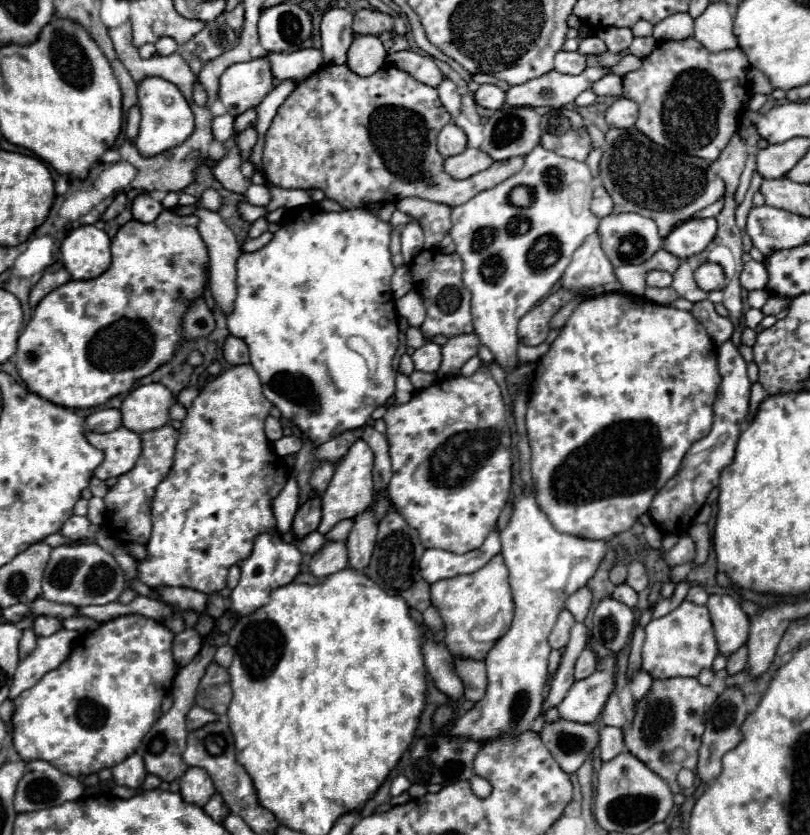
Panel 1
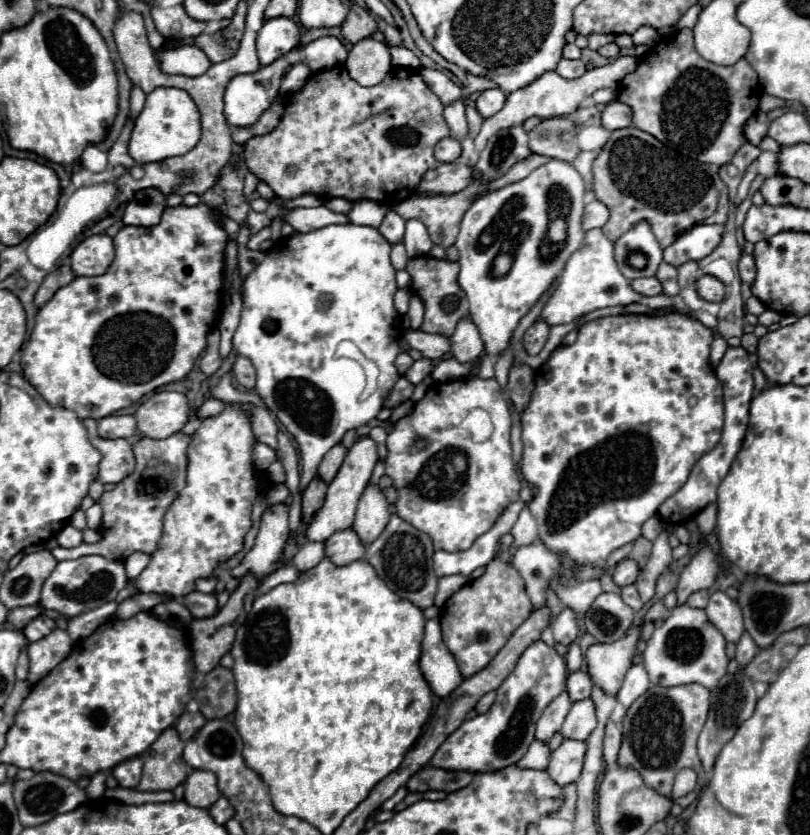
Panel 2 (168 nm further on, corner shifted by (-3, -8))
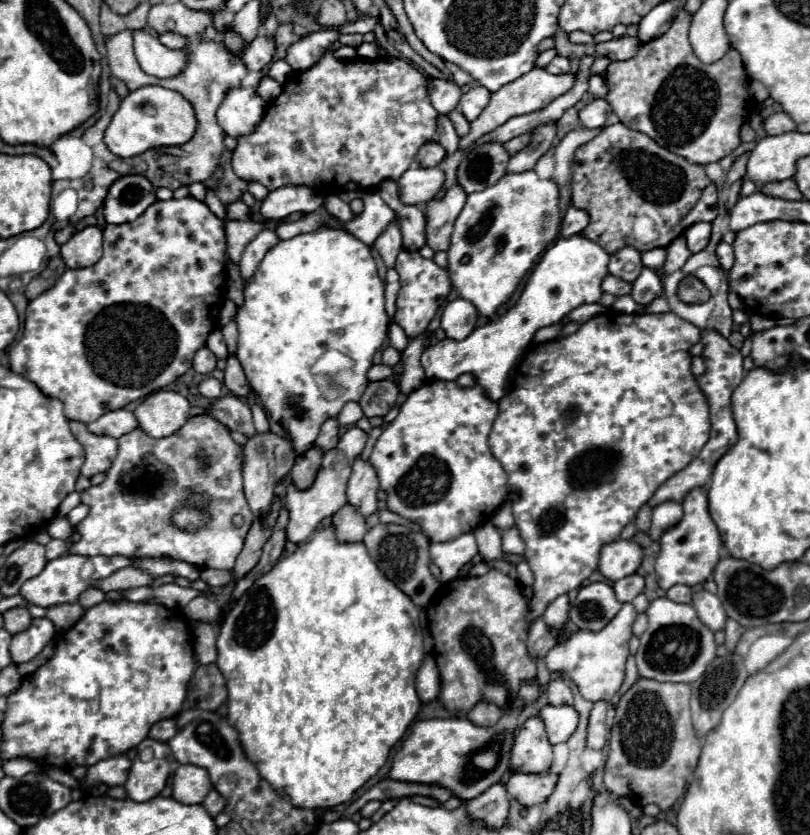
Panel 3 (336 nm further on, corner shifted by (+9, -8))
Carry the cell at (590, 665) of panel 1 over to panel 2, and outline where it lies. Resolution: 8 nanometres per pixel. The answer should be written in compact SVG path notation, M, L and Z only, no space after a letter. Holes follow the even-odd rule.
M574 671L574 673L568 675L566 691L568 691L572 703L588 699L592 687L594 687L594 683L592 683L592 679L590 679L590 675L586 671Z

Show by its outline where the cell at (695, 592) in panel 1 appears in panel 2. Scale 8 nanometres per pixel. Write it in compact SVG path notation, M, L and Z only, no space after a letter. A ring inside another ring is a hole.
M696 591L696 593L692 593L690 597L688 597L688 605L690 607L698 607L698 609L704 609L706 607L706 603L708 603L708 597L710 597L710 593L708 591Z

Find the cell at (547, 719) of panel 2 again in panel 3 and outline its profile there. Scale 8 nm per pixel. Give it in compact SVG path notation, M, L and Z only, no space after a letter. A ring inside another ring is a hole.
M532 715L526 719L522 729L516 735L512 747L512 769L520 769L522 773L542 773L552 765L552 745L546 735L544 721L540 715Z

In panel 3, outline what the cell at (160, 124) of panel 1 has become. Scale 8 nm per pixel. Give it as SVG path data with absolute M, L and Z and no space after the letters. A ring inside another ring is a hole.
M148 85L140 87L138 91L132 91L126 99L122 99L120 109L116 111L106 129L104 141L114 155L128 159L156 147L184 145L186 141L192 139L194 131L196 131L194 109L180 93L158 85Z

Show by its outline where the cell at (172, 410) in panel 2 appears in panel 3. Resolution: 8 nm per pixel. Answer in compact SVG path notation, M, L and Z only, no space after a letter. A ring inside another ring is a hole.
M156 391L136 409L138 427L150 437L168 437L188 421L190 403L176 391Z

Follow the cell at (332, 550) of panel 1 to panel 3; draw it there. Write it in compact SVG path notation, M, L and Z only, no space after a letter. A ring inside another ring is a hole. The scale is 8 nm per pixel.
M344 505L330 521L336 539L340 543L360 543L366 535L366 519L352 509L352 505Z

